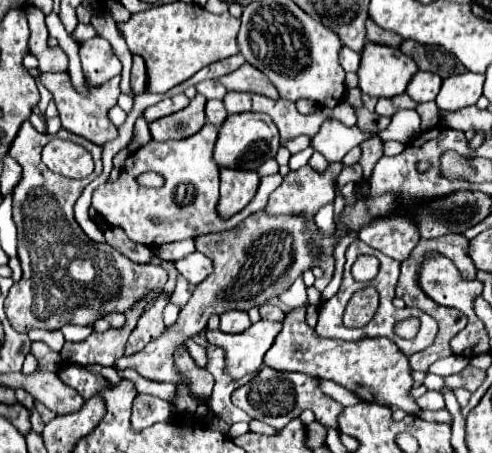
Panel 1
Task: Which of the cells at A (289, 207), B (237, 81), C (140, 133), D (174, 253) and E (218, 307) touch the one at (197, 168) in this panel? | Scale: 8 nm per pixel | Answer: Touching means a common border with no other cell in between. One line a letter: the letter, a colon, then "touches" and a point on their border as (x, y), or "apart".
A: touches (271, 193)
B: apart
C: touches (139, 148)
D: touches (172, 242)
E: touches (228, 228)

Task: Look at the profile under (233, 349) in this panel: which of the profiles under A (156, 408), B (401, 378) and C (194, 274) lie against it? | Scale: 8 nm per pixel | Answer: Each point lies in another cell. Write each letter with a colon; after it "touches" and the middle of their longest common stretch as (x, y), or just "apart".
A: apart
B: touches (273, 343)
C: apart

